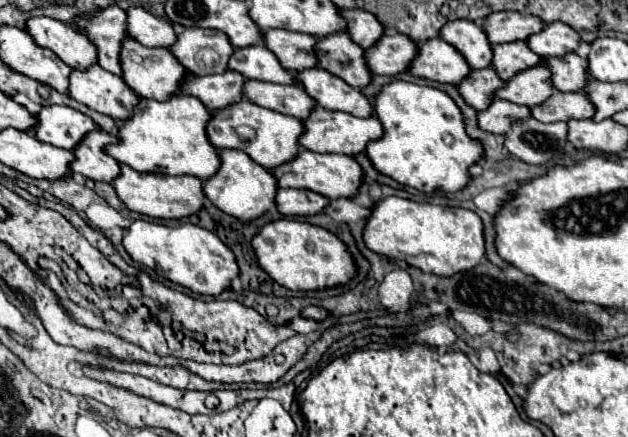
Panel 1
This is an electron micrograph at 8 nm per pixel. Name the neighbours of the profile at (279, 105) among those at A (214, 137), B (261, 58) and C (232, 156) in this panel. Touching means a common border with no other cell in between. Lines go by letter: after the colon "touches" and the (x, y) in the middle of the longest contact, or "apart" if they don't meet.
A: touches (270, 109)
B: touches (271, 82)
C: apart

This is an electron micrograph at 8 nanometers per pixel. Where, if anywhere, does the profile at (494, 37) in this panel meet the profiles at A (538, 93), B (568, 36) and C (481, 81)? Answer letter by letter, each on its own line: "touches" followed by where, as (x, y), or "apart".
A: apart
B: touches (533, 32)
C: apart

